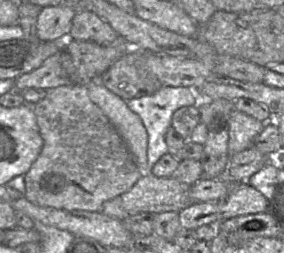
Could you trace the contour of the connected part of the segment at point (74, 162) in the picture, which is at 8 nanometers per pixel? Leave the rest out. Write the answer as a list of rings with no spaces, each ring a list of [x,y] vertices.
[[[67,85],[48,89],[46,96],[38,103],[33,105],[33,110],[36,116],[41,137],[43,139],[43,148],[29,171],[24,175],[26,185],[25,198],[31,203],[41,207],[53,207],[56,209],[99,212],[105,202],[130,190],[142,176],[134,157],[130,153],[125,141],[123,140],[117,129],[110,122],[103,111],[90,100],[86,85]]]

